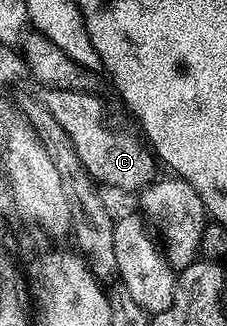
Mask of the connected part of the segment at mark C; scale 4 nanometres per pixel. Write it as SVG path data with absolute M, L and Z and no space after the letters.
M43 88L44 100L48 103L53 101L53 117L68 133L71 147L88 175L107 190L122 189L133 194L154 184L154 172L160 169L160 165L149 144L137 132L129 133L116 118L110 117L105 103L96 94L86 92L82 89L63 89L57 90L54 95L52 89Z

